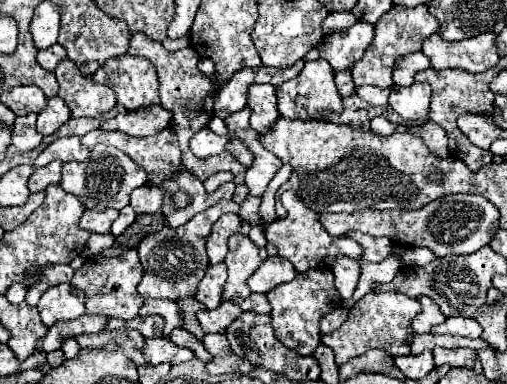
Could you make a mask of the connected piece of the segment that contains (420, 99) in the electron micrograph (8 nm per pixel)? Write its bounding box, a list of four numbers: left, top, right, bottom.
[388,83,430,119]

